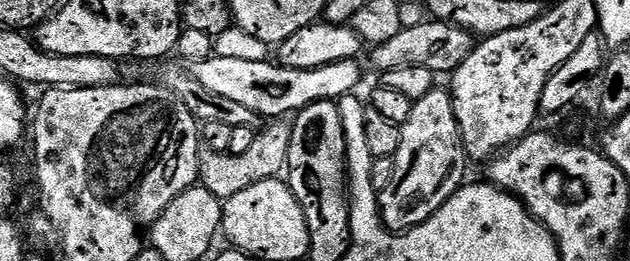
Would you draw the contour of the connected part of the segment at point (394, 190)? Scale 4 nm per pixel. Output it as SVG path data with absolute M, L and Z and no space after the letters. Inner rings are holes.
M434 89L426 97L415 100L410 121L401 127L402 145L394 158L390 185L378 193L378 210L384 228L393 233L422 225L452 194L465 186L464 170L470 166L464 142L454 117L451 90Z

